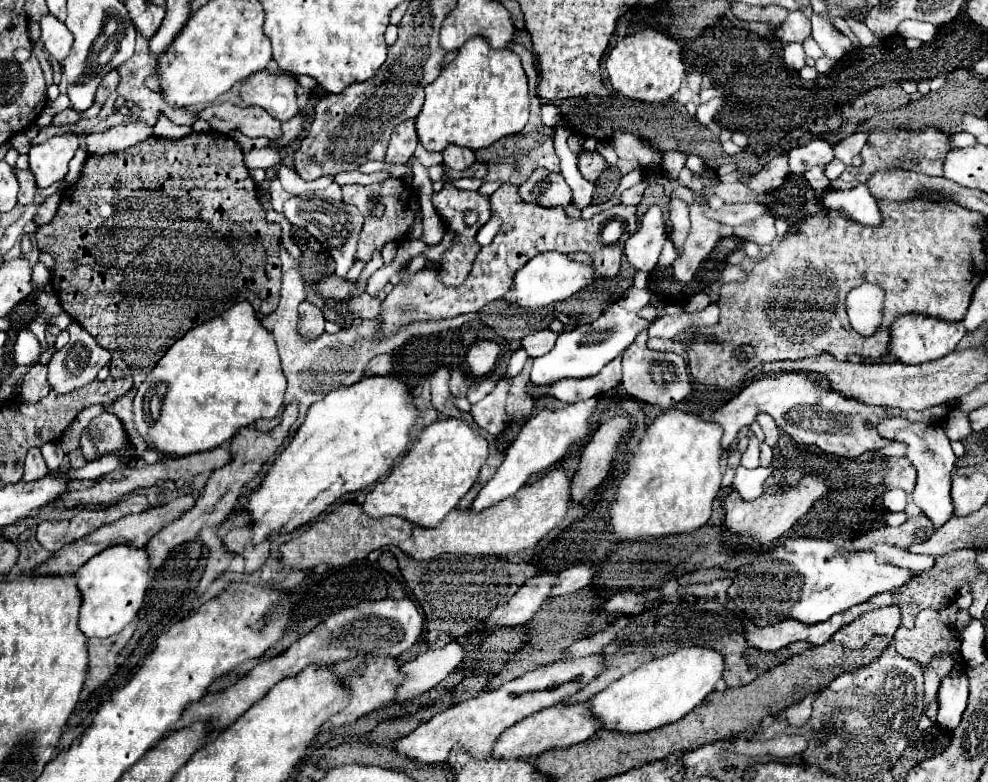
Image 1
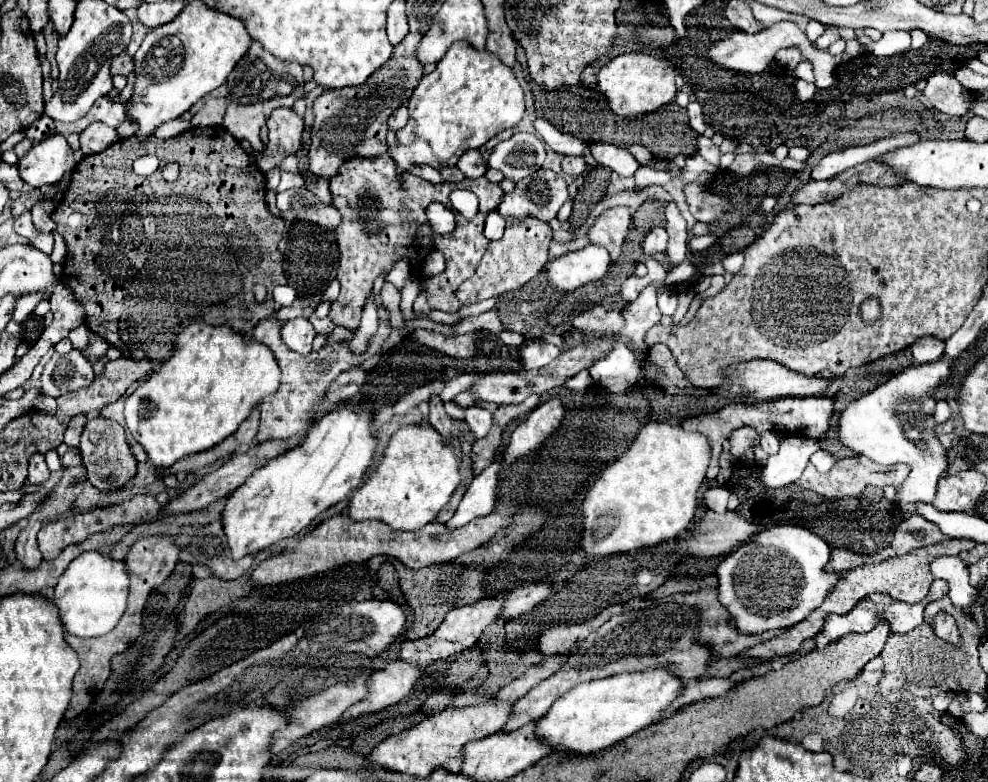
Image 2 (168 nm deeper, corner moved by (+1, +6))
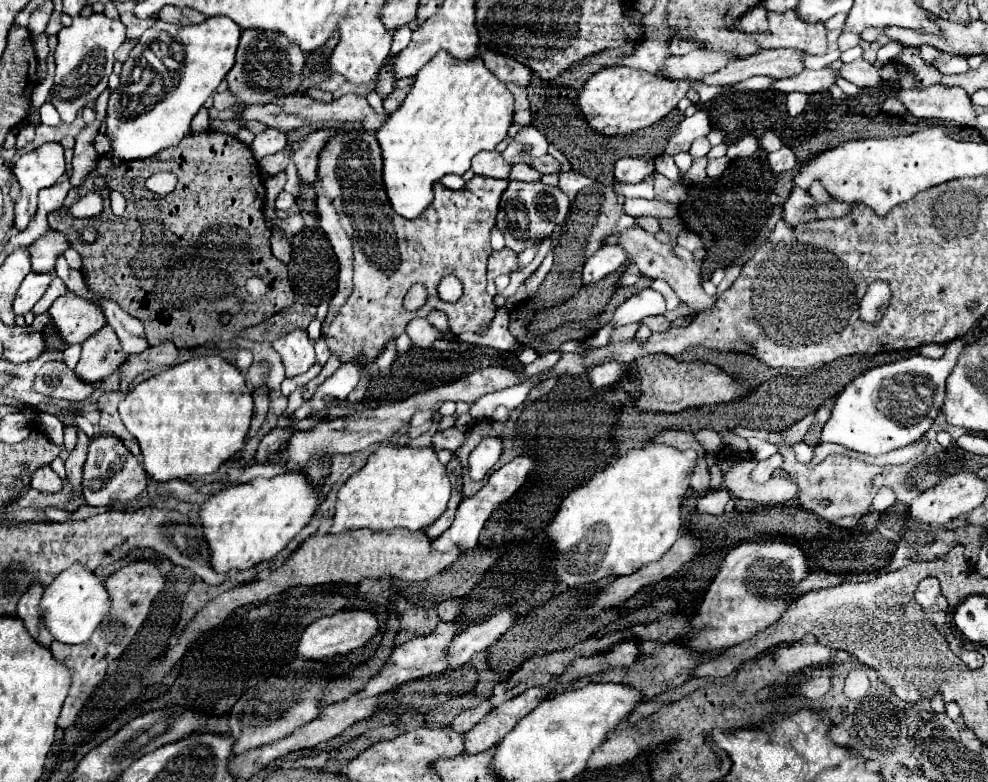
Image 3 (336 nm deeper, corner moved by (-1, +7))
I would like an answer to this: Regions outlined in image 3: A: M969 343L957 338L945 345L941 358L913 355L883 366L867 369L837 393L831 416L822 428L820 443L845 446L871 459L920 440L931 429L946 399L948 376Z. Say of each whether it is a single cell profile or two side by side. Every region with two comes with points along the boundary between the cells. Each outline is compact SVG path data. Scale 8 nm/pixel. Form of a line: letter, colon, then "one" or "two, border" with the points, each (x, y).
A: one

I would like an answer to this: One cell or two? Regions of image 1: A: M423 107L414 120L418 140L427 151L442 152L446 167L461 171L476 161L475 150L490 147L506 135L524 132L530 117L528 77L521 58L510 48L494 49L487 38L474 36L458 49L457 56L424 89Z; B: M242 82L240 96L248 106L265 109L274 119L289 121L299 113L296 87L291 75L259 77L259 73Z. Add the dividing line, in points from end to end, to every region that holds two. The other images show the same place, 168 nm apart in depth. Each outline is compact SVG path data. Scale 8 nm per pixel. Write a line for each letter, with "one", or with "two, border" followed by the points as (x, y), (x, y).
A: two, border (442, 152), (450, 143), (467, 146), (474, 152)
B: one

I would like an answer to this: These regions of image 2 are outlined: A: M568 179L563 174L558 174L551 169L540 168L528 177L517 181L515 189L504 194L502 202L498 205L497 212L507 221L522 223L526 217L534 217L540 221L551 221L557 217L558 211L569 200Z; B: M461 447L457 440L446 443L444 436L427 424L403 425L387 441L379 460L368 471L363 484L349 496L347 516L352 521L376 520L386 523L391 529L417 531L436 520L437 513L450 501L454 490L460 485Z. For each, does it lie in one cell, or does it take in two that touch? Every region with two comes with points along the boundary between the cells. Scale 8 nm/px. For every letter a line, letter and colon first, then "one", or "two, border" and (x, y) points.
A: one
B: one

